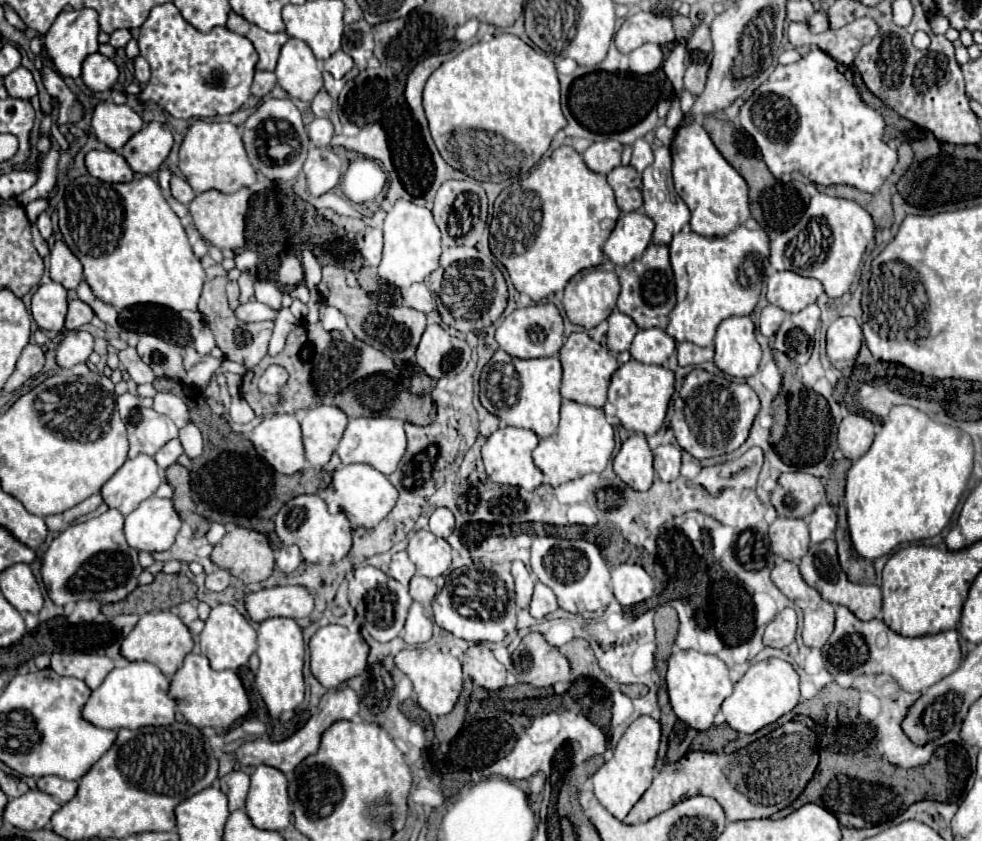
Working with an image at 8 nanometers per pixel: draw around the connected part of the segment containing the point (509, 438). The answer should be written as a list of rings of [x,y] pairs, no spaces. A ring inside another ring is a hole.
[[[500,425],[500,429],[494,431],[482,447],[482,461],[486,473],[494,483],[518,483],[526,491],[536,489],[538,485],[542,485],[542,471],[532,461],[532,451],[536,445],[538,437],[534,431]]]

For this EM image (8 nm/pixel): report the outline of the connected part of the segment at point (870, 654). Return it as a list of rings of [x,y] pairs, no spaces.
[[[836,607],[836,629],[824,645],[822,657],[826,669],[832,675],[842,671],[852,675],[886,673],[908,693],[922,693],[934,683],[942,681],[958,669],[962,659],[956,631],[944,631],[936,635],[910,639],[888,629],[884,621],[860,621],[846,607]]]

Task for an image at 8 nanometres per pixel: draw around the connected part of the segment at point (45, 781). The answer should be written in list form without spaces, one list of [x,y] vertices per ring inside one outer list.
[[[46,775],[38,779],[38,789],[52,795],[58,803],[66,803],[78,791],[78,781],[66,781],[56,775]]]

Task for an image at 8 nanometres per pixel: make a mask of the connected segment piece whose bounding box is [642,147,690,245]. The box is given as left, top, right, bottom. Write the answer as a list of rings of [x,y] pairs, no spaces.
[[[660,147],[654,151],[654,163],[650,167],[644,169],[642,173],[642,183],[644,183],[644,213],[656,223],[656,229],[652,233],[652,243],[654,245],[670,245],[672,237],[690,221],[690,211],[686,207],[686,203],[678,197],[678,193],[674,191],[674,183],[672,183],[672,155],[668,147]]]

